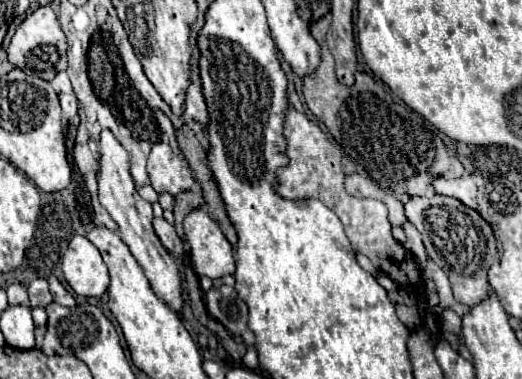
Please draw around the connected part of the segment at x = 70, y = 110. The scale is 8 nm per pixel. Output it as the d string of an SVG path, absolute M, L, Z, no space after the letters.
M64 93L58 95L60 105L63 111L63 115L67 120L70 120L77 114L78 107L76 108L76 103L69 100L68 96Z

